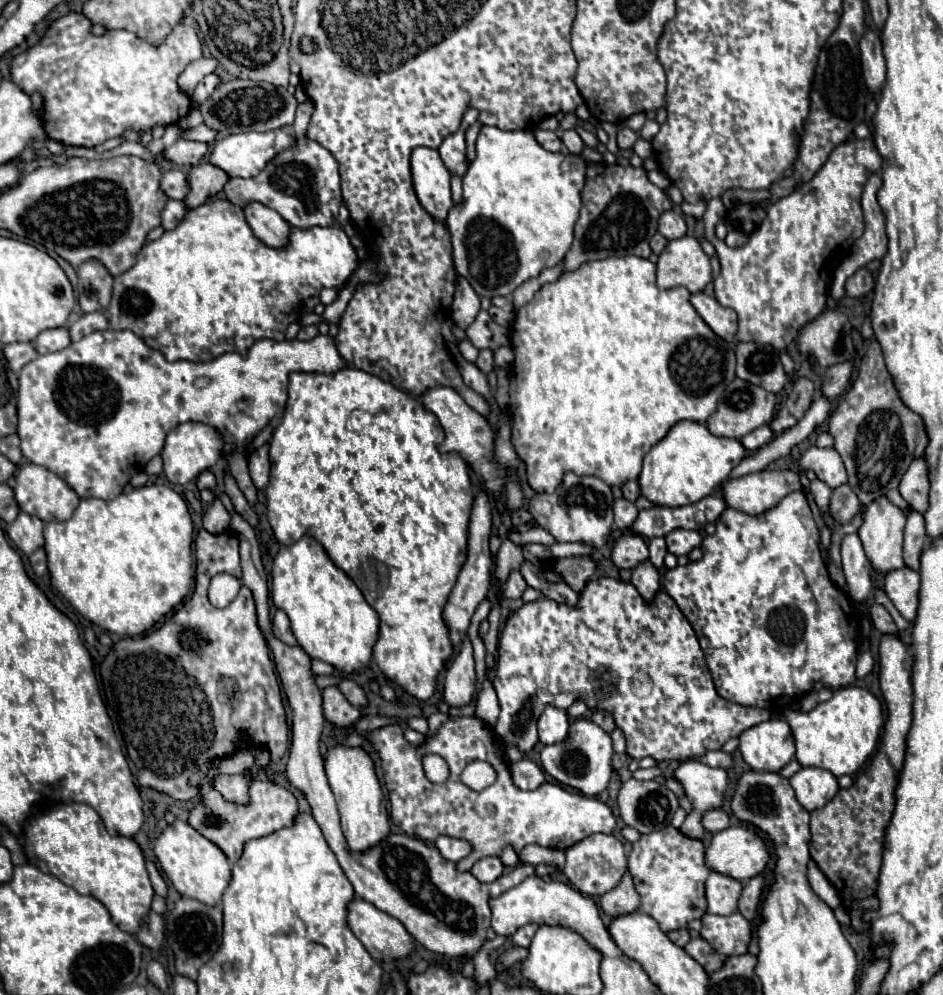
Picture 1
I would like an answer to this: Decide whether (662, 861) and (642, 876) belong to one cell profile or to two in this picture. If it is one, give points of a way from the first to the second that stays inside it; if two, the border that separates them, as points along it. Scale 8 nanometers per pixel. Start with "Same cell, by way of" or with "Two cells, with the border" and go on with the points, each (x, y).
Same cell, by way of (645, 875)

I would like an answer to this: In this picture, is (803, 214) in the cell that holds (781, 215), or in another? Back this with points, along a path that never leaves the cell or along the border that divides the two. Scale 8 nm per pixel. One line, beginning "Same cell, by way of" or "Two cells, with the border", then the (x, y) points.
Same cell, by way of (792, 215)

